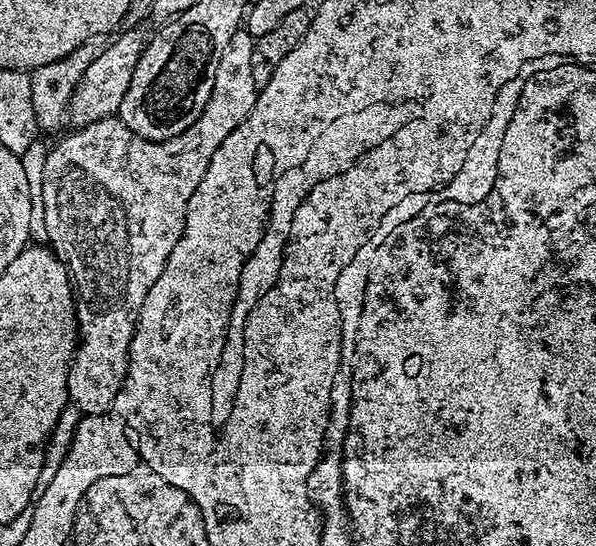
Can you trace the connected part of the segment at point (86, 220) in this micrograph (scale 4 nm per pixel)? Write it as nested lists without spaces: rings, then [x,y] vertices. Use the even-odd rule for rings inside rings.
[[[248,46],[225,47],[221,56],[216,56],[207,79],[206,103],[194,123],[183,133],[158,143],[146,143],[113,119],[95,121],[86,127],[70,130],[70,135],[63,136],[50,149],[41,167],[39,223],[41,219],[45,226],[44,242],[69,275],[73,297],[77,340],[67,373],[68,402],[72,406],[74,403],[82,416],[104,415],[117,396],[125,380],[125,364],[137,312],[181,236],[185,206],[191,193],[199,185],[205,164],[215,149],[253,108],[255,84],[249,77],[249,53]]]

